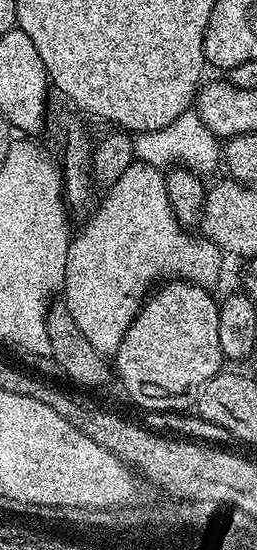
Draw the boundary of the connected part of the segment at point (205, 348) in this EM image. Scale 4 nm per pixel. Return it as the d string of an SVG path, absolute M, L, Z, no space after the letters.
M172 280L144 299L125 338L121 338L121 346L113 353L114 371L123 379L123 388L137 407L147 412L190 409L205 382L224 367L221 338L217 338L219 300L211 295L196 284Z

